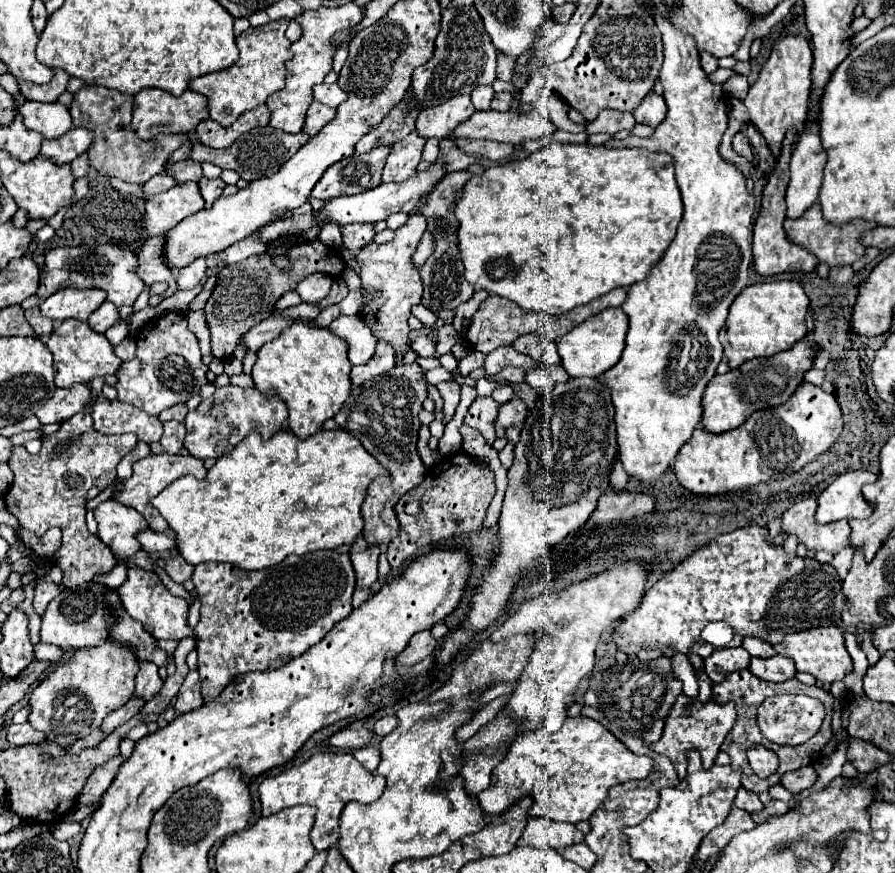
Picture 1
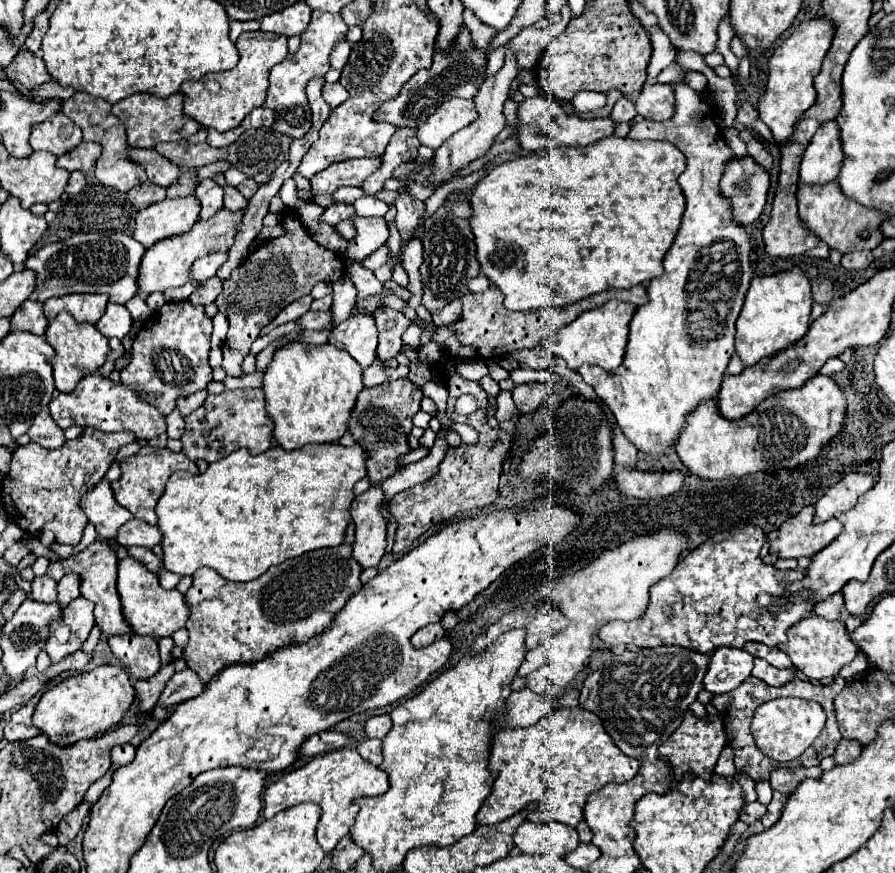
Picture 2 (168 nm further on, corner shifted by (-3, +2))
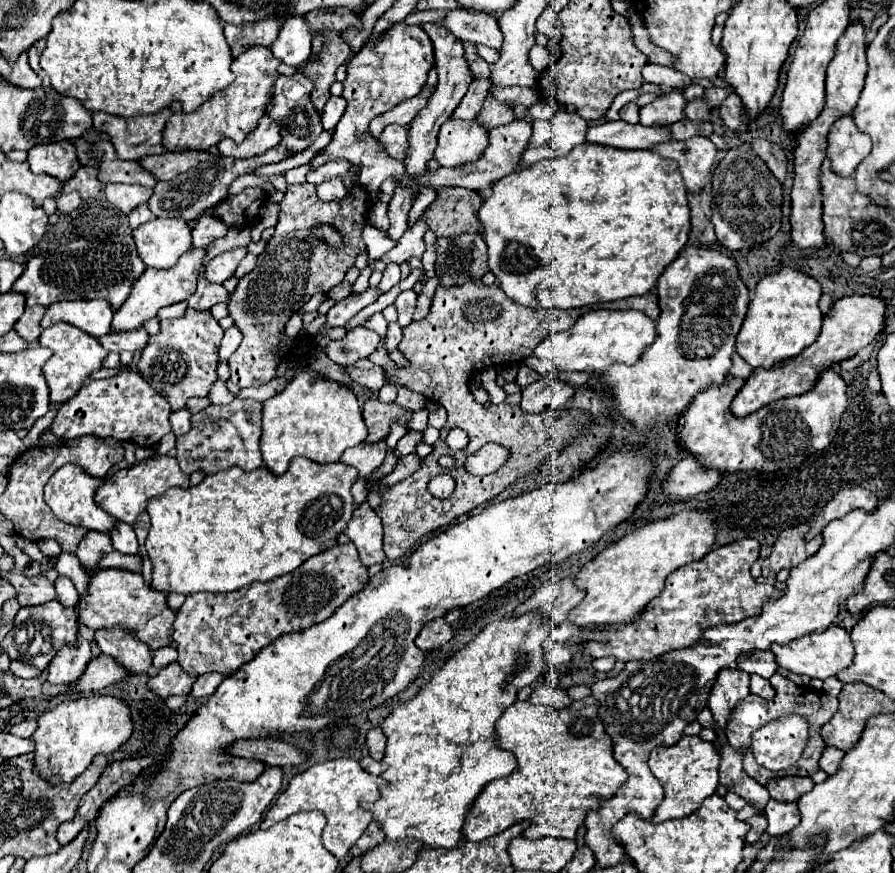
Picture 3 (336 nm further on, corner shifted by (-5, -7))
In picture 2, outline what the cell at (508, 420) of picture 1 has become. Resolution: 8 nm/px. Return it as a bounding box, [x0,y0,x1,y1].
[512,383,550,413]

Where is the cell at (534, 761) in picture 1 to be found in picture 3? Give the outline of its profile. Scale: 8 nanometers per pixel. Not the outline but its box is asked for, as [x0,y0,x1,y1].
[462,696,628,842]

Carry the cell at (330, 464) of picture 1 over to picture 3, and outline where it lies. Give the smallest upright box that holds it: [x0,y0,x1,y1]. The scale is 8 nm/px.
[144,456,358,596]

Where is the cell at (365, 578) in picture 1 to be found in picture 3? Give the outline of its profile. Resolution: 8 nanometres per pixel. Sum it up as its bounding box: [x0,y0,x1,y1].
[344,500,386,568]

